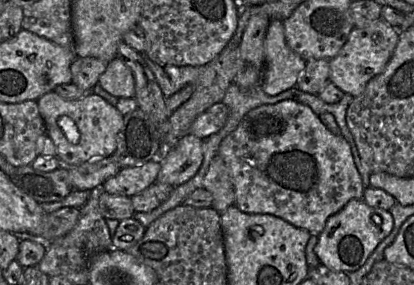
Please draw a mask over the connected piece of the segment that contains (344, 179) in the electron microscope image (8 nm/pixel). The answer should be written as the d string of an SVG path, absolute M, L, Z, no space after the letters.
M293 100L266 104L250 110L235 130L220 143L218 155L229 169L235 190L235 205L243 212L271 214L290 224L319 234L327 219L351 199L362 199L362 178L351 147L342 135L334 135L308 106Z

